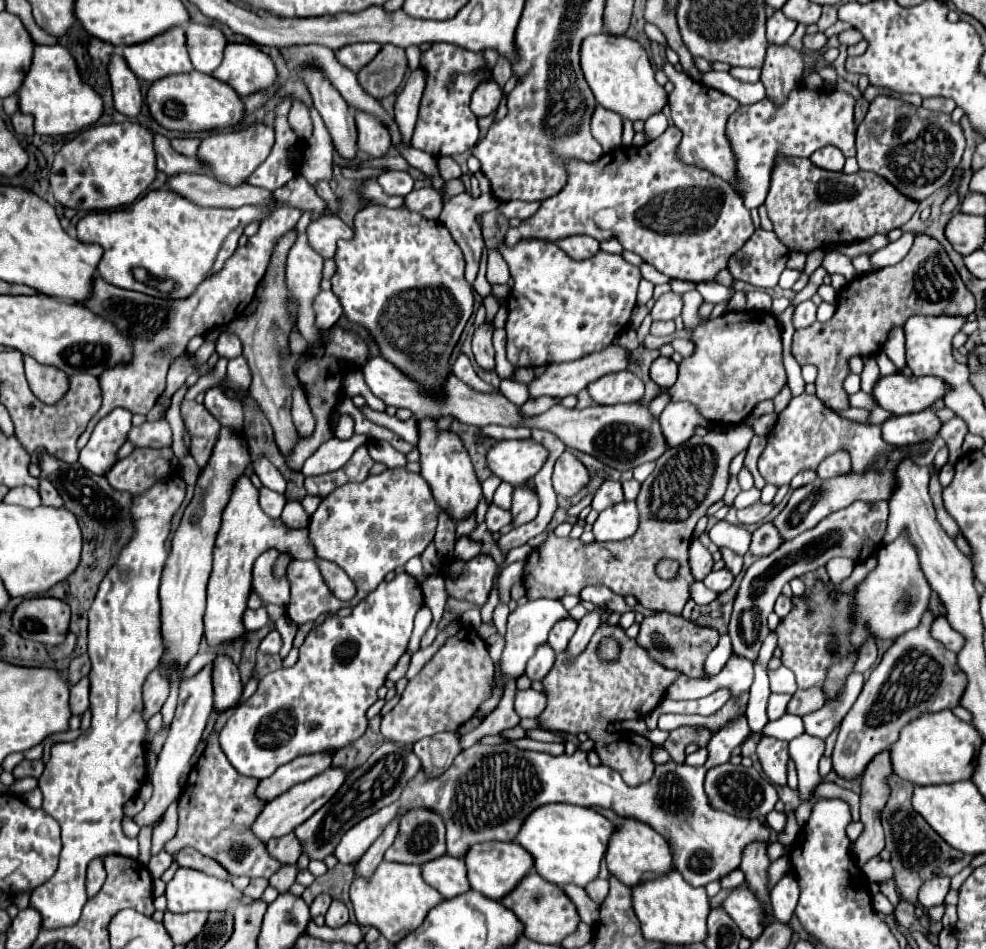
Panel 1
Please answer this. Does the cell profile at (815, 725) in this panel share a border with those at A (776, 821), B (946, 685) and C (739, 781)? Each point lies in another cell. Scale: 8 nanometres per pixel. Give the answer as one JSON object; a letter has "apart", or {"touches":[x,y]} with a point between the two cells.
{"A":"apart","B":{"touches":[853,703]},"C":"apart"}

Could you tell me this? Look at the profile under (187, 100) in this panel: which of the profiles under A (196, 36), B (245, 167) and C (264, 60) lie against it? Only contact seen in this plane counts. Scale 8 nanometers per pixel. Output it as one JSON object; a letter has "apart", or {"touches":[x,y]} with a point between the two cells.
{"A":{"touches":[203,72]},"B":{"touches":[222,131]},"C":{"touches":[227,84]}}

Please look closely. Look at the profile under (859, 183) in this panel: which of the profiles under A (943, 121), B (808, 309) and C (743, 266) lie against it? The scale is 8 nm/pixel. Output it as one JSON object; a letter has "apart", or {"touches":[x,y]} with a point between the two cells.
{"A":{"touches":[889,183]},"B":"apart","C":{"touches":[780,240]}}

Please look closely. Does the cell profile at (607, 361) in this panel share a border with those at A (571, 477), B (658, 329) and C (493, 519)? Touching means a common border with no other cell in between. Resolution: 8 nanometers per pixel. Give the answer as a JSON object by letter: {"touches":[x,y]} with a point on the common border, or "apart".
{"A":"apart","B":"apart","C":"apart"}

